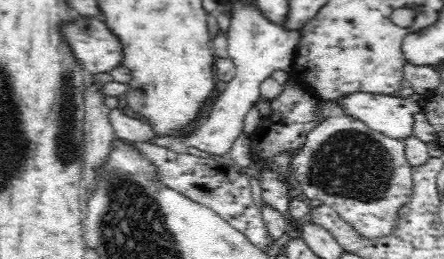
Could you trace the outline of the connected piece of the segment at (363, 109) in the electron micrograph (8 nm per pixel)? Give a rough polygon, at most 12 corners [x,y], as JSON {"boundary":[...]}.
{"boundary":[[351,93],[342,113],[396,140],[413,136],[421,94]]}

